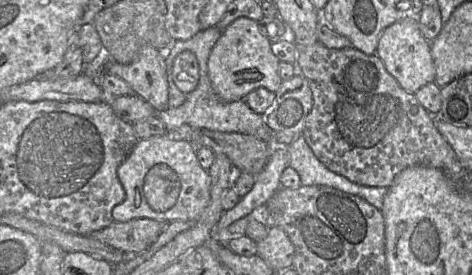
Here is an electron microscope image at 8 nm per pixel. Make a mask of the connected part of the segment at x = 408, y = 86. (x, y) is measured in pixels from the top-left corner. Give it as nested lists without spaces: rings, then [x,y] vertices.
[[[403,18],[390,24],[379,38],[376,54],[399,85],[410,93],[414,94],[421,87],[435,80],[430,42],[423,37],[414,19]]]

